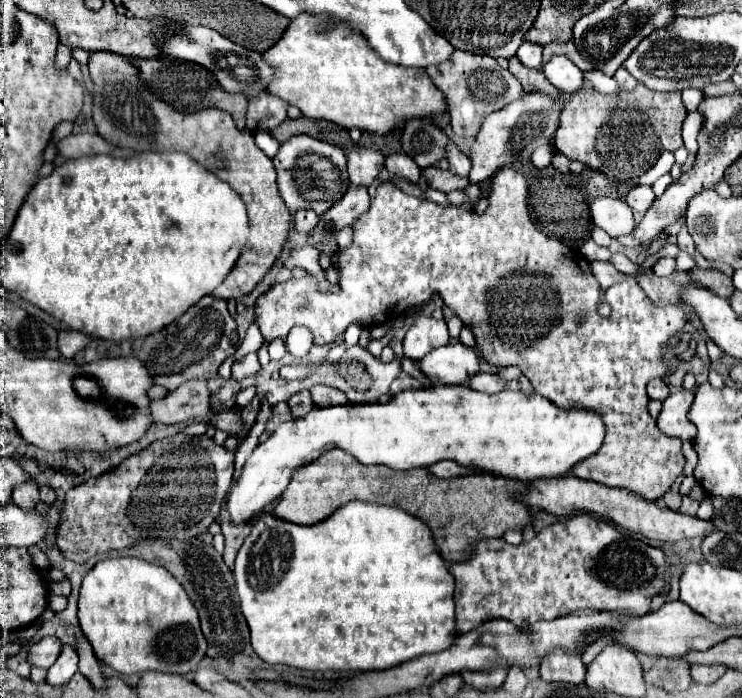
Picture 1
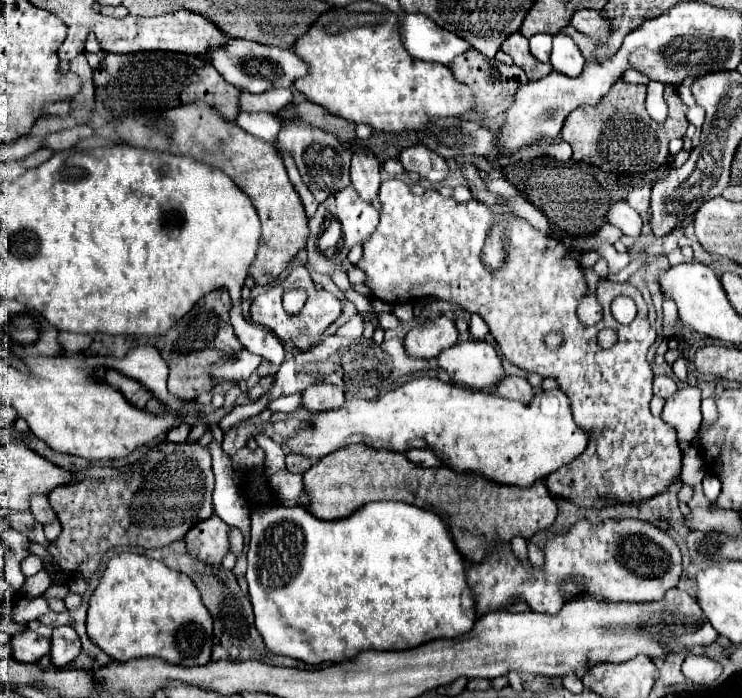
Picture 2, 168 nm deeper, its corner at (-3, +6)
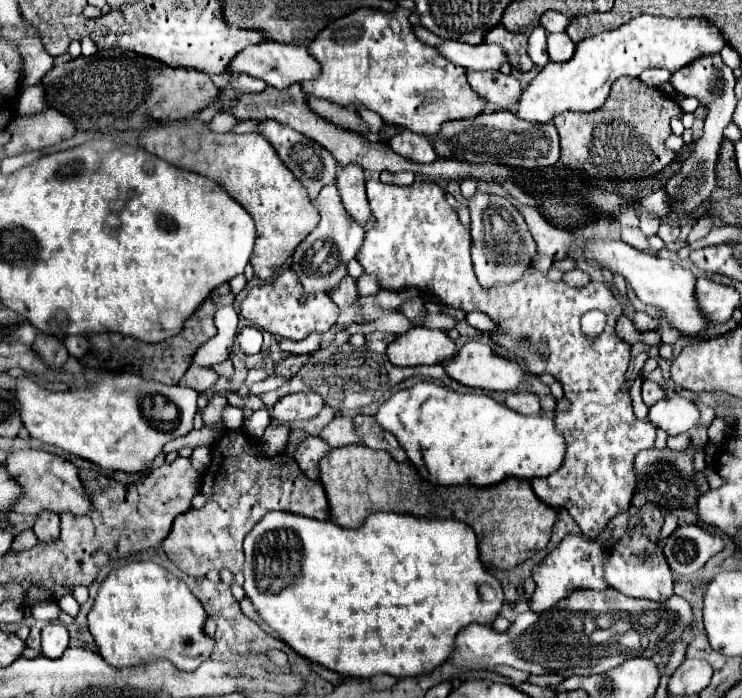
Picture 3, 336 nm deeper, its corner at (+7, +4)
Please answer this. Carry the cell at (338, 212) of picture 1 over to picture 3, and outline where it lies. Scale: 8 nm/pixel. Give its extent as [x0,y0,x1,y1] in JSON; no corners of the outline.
[292,185,364,293]

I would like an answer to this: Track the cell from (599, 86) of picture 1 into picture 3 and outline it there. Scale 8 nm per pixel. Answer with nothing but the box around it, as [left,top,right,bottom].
[640,69,670,87]

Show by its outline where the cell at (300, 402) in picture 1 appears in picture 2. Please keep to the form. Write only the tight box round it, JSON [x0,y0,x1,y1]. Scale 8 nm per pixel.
[270,393,302,411]

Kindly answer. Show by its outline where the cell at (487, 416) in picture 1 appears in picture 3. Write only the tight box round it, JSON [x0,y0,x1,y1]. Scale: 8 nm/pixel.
[376,381,566,487]

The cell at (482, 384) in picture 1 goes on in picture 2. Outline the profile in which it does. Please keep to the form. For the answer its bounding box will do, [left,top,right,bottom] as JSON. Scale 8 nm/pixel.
[494,375,534,403]

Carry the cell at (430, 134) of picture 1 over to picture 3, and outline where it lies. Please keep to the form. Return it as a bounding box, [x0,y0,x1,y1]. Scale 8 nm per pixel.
[430,111,560,169]

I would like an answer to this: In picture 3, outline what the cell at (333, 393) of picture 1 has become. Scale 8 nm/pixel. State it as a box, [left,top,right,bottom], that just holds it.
[272,393,324,423]

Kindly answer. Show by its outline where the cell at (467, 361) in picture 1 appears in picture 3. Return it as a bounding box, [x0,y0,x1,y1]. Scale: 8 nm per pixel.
[444,341,526,391]

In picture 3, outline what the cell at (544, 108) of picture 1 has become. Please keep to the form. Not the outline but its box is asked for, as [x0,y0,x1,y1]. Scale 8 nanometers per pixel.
[516,15,726,123]

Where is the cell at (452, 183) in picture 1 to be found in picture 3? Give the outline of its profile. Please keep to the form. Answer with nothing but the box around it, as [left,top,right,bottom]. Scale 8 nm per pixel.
[390,131,436,163]

